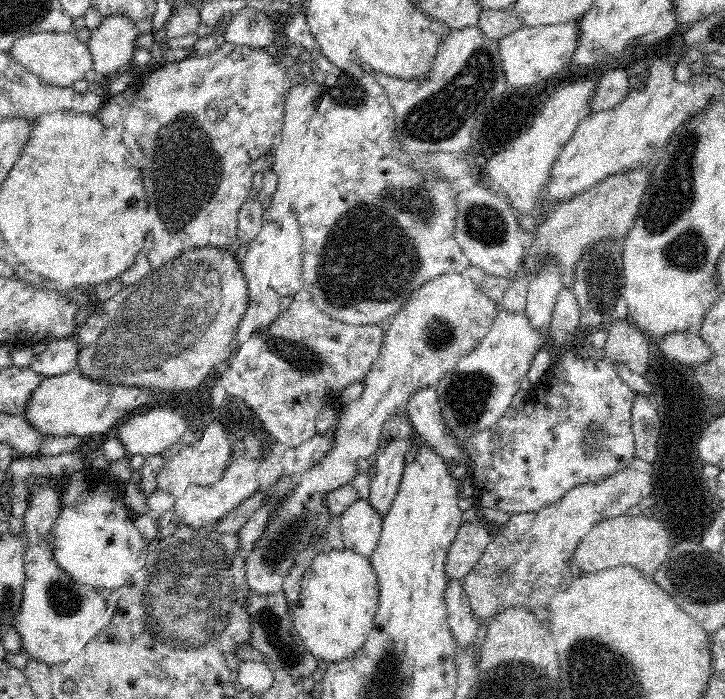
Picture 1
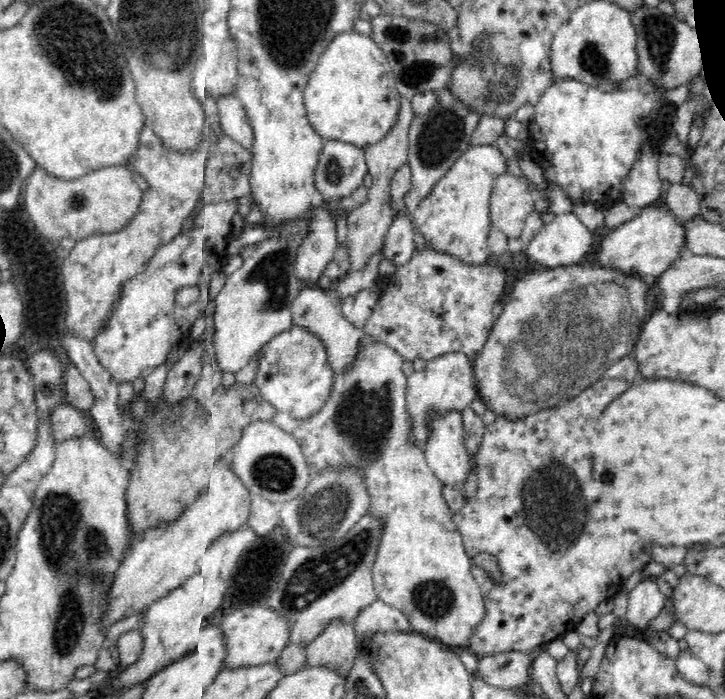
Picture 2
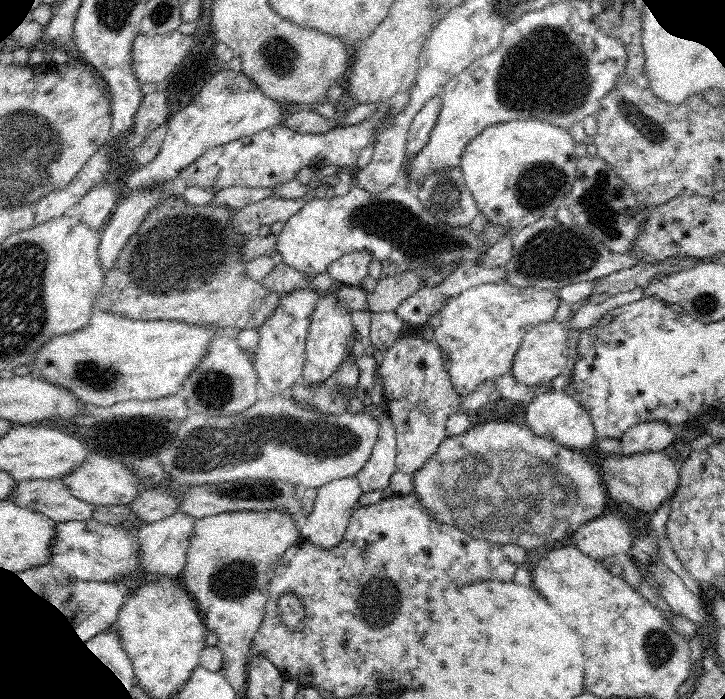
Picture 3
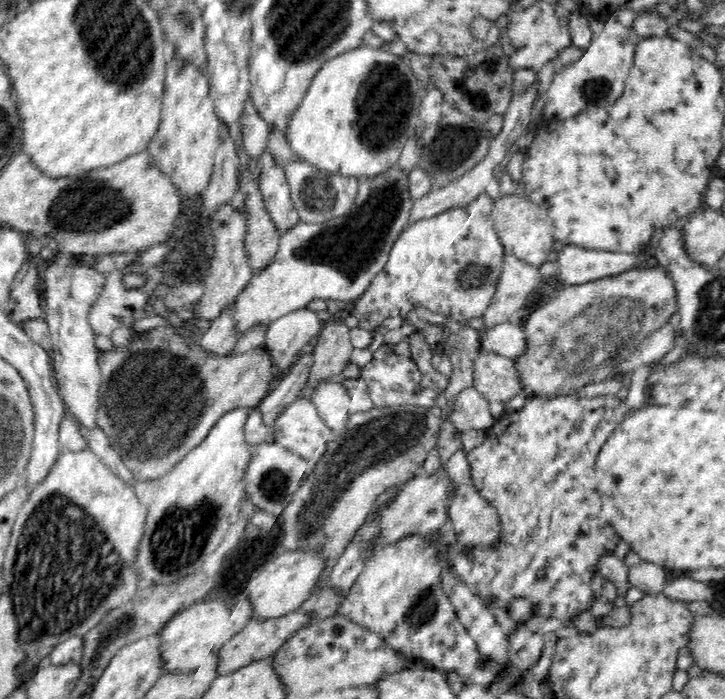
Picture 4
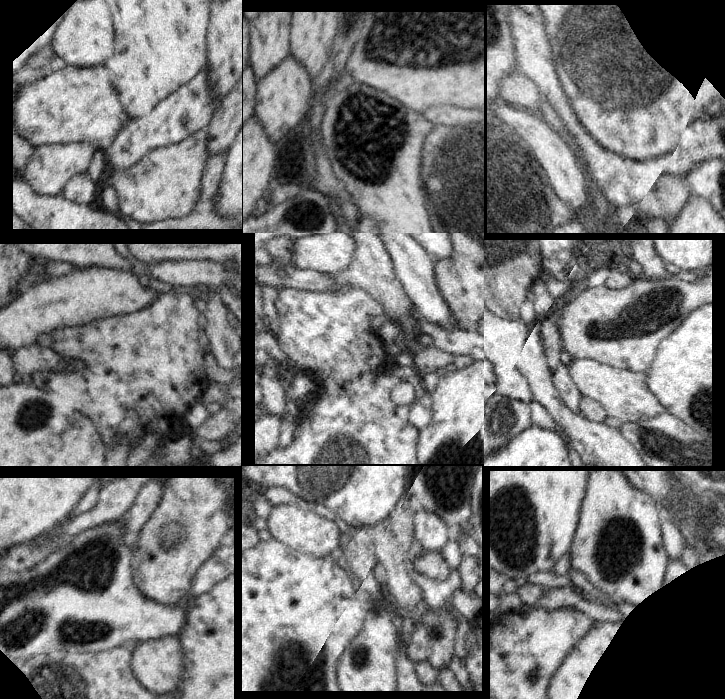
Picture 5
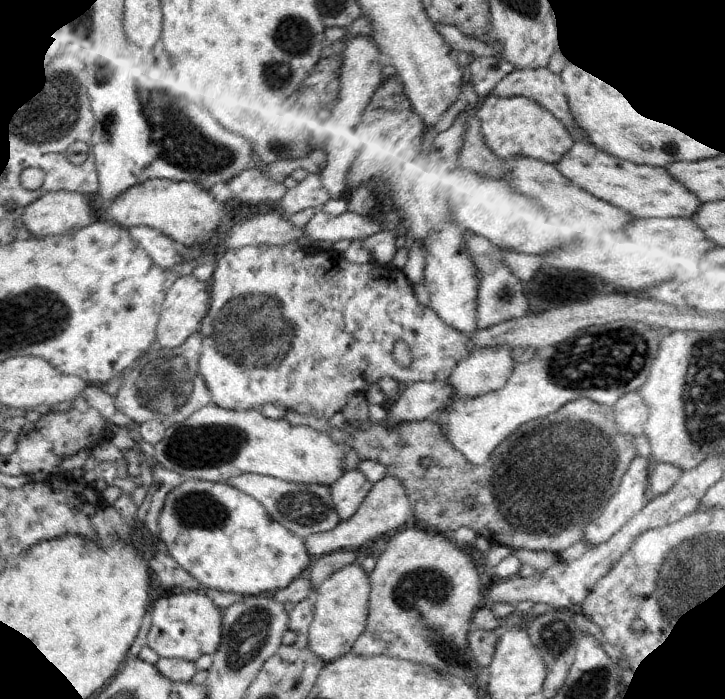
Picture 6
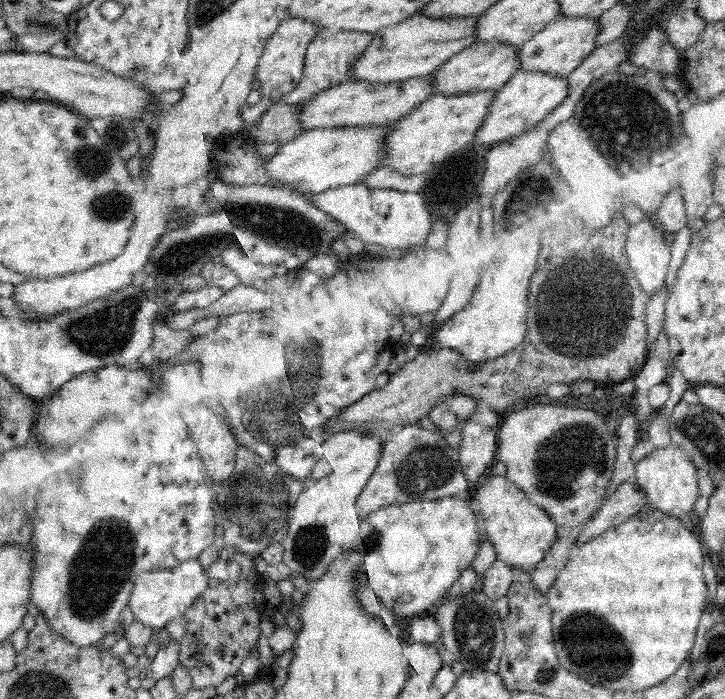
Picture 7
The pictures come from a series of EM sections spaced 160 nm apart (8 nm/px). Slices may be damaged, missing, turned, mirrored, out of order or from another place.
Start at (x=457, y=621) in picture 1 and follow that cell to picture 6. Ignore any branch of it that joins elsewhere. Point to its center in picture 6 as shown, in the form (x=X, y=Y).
(x=349, y=491)

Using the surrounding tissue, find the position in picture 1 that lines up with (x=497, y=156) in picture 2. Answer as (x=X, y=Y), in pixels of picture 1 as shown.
(x=209, y=501)

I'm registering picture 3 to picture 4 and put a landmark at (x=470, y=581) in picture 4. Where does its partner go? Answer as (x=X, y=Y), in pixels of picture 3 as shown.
(x=286, y=592)

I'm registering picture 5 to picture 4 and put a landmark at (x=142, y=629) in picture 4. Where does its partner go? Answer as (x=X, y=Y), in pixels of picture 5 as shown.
(x=333, y=39)

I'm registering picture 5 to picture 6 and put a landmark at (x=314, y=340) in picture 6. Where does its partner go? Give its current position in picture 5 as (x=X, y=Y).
(x=353, y=391)

